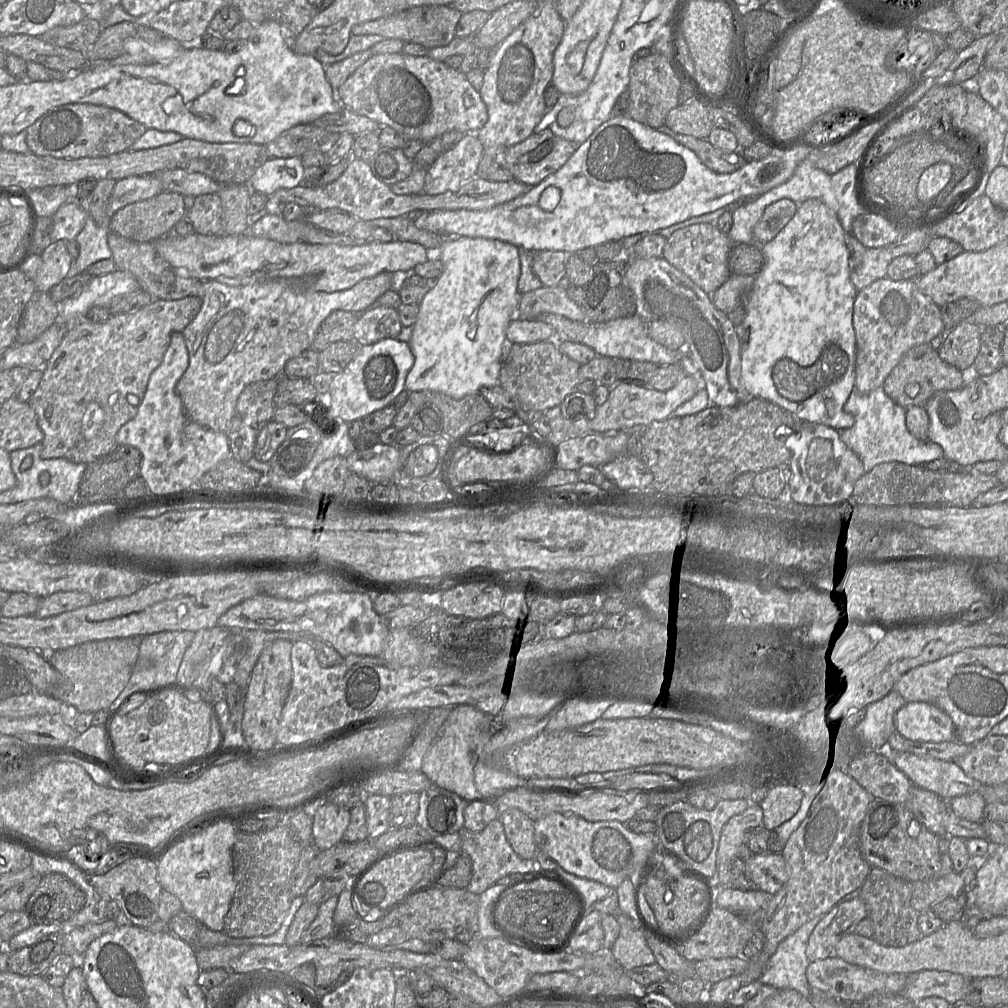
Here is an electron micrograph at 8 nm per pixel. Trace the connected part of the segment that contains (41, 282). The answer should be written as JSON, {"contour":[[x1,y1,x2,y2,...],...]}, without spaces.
{"contour":[[64,240,53,241,42,253,42,266,38,270,34,284,37,291,49,292,67,277,72,258]]}

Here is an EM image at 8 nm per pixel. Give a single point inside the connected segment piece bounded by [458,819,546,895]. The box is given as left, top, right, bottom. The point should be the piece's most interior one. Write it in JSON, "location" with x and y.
{"location":[492,857]}

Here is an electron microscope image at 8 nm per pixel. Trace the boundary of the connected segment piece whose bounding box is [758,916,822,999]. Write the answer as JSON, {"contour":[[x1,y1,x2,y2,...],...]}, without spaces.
{"contour":[[818,916,799,927,780,942,770,957,758,981,776,989,792,989,810,999,811,987,807,981,810,961,806,955,808,939,821,920]]}

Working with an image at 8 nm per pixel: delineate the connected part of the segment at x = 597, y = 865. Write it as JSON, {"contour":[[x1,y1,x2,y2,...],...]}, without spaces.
{"contour":[[550,813,535,820,534,838,537,851,546,853,569,873,612,889,626,878,635,886,643,872,652,873,651,853,661,848,655,835,635,833,619,821,590,822,577,815,563,813]]}

